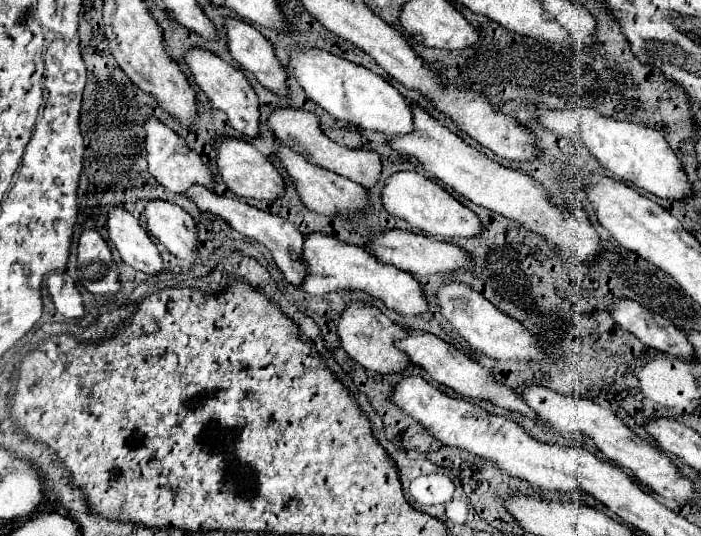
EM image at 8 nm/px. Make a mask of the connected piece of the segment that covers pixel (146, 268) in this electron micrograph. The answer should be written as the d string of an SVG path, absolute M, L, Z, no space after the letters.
M115 207L107 215L109 237L115 243L121 259L147 275L163 271L163 259L153 243L153 237L141 227L139 219L121 207Z

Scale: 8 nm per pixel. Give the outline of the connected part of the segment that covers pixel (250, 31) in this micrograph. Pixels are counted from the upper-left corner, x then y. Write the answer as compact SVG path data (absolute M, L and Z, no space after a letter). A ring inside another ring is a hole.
M227 19L225 29L229 37L231 57L243 69L251 71L265 89L277 93L279 97L287 97L289 95L287 71L275 57L271 43L253 25L243 21Z

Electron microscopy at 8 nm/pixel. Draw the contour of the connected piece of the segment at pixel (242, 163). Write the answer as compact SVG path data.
M225 137L225 139L217 141L215 151L217 151L219 173L221 173L223 181L227 183L227 187L235 195L247 197L247 199L267 199L267 201L275 201L275 199L281 199L285 195L285 179L267 161L267 157L261 155L251 143L247 143L243 139Z

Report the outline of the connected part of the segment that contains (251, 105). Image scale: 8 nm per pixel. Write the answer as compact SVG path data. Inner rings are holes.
M189 49L187 65L193 71L201 91L209 97L211 105L229 115L229 123L235 131L243 133L245 137L257 137L261 133L261 129L259 129L259 123L261 123L259 99L257 99L257 93L253 91L253 87L249 85L247 77L243 75L241 69L225 63L217 55L213 55L209 51L203 51L203 49Z

